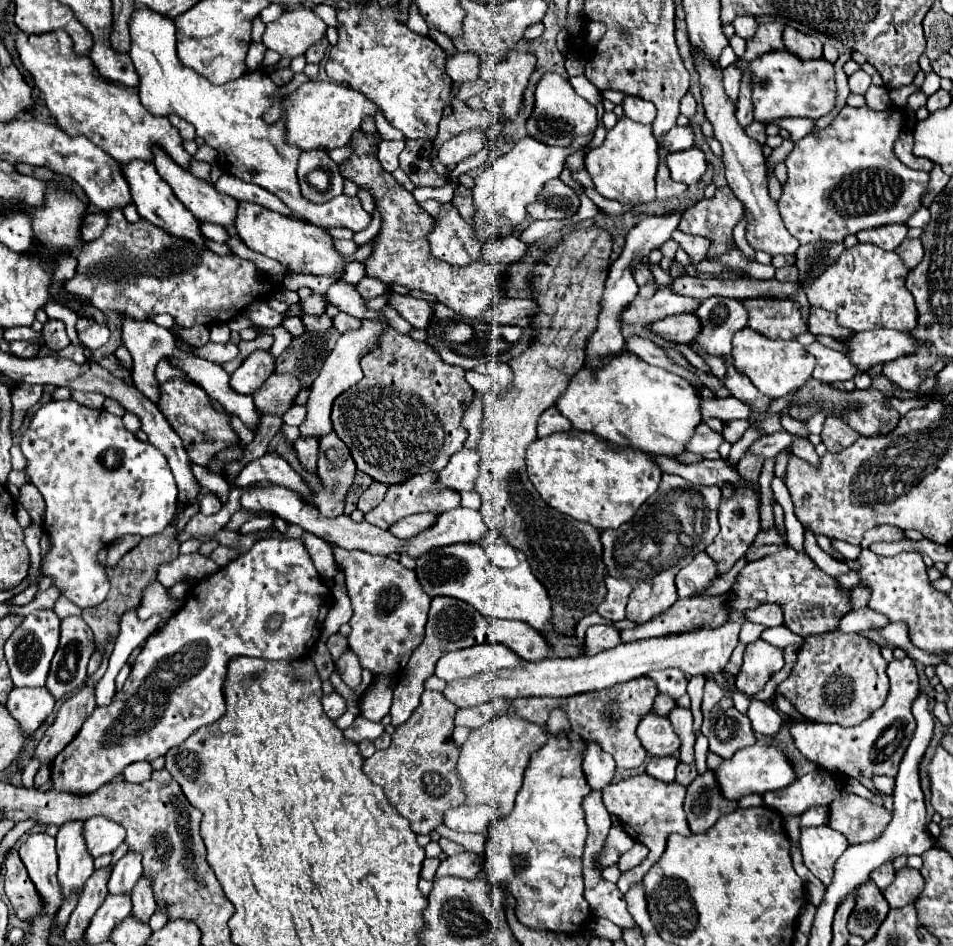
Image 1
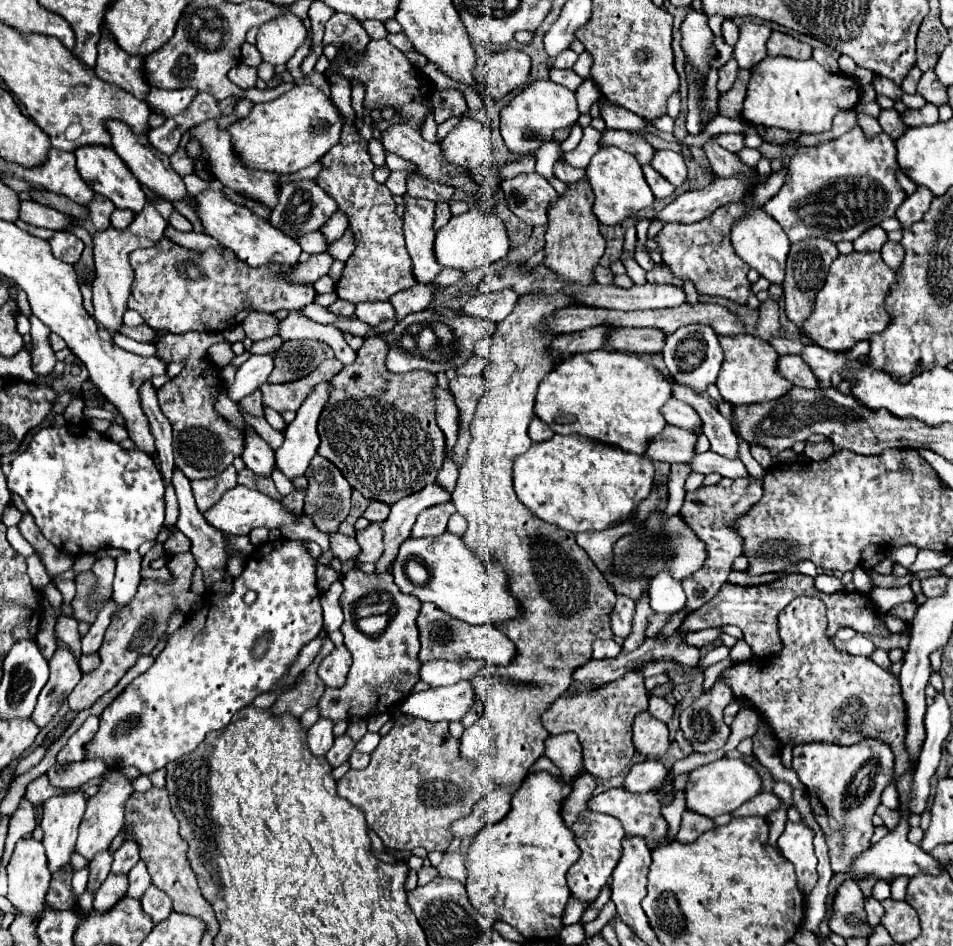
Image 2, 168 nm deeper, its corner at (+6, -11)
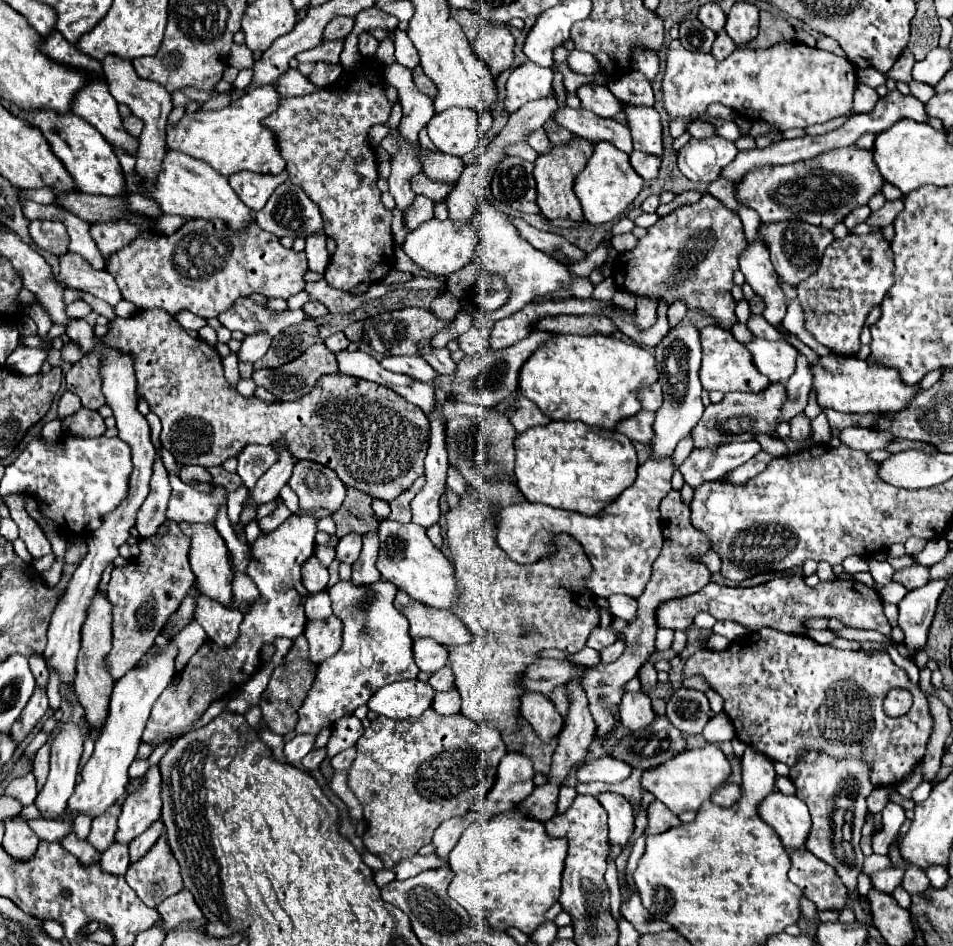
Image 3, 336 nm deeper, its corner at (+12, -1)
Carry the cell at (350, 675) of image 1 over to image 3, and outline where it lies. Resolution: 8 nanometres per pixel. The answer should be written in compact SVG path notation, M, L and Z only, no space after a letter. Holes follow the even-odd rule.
M334 616L328 620L308 620L304 634L310 642L310 660L318 664L338 652L342 644L342 622Z

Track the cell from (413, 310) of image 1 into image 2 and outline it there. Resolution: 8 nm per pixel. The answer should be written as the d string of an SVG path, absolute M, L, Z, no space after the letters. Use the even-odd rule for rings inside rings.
M388 300L386 302L360 302L360 304L356 304L354 316L368 326L376 326L384 320L392 320L396 316L396 312Z

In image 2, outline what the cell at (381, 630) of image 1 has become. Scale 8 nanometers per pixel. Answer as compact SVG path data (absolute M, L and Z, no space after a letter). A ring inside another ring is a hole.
M350 570L346 578L342 578L344 592L340 598L342 612L344 612L344 624L340 626L344 634L344 644L350 650L354 662L350 666L346 684L336 690L324 690L320 702L318 702L318 714L320 718L328 718L334 724L340 720L352 720L352 718L368 718L372 714L380 714L390 710L396 702L404 700L414 684L420 680L420 640L418 640L418 626L416 616L420 612L420 600L414 596L404 596L398 592L392 574L364 574L360 570ZM376 608L380 614L390 612L390 620L386 628L378 634L364 634L358 628L358 620L362 616L374 614Z

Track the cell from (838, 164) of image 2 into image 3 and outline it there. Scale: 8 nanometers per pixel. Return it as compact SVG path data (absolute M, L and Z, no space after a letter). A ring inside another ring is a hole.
M844 146L842 150L832 150L826 154L814 156L810 162L798 162L798 164L786 164L786 166L768 166L762 170L754 170L744 176L744 180L736 188L736 198L744 202L746 206L754 208L764 224L770 222L782 222L782 220L804 220L808 224L828 228L832 230L836 224L844 222L844 218L860 208L866 206L868 200L882 190L882 174L878 174L878 168L874 166L874 150L864 150L858 146Z

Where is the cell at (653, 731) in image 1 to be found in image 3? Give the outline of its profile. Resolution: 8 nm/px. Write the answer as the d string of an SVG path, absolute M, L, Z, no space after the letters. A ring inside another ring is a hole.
M626 692L620 704L620 718L628 730L638 732L650 726L656 714L650 706L650 698L644 692Z

